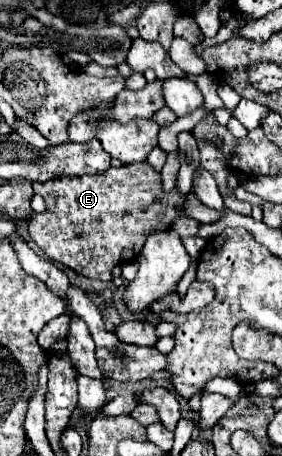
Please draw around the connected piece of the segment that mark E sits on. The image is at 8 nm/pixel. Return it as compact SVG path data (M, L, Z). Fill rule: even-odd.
M146 163L122 165L120 169L110 167L100 175L57 177L44 185L34 183L34 193L40 193L46 201L46 211L32 215L28 221L34 243L50 259L100 281L110 281L116 265L138 257L152 233L170 229L172 221L182 215L176 211L176 203L184 203L176 189L162 193L160 173Z

